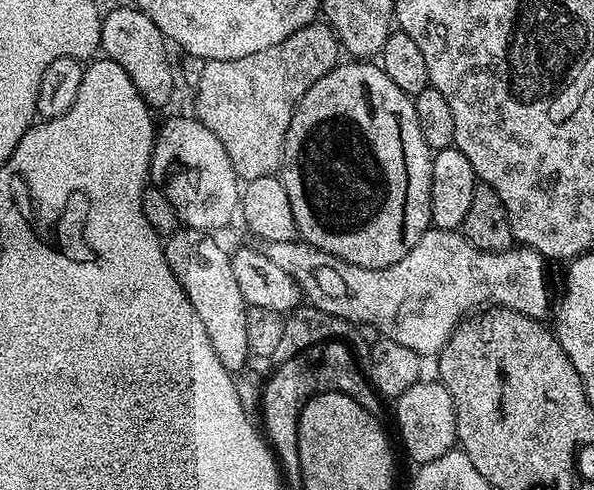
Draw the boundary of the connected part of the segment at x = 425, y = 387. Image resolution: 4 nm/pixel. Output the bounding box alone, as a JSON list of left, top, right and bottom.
[393,378,457,465]

